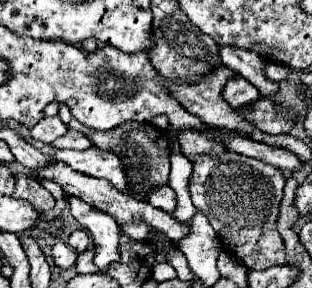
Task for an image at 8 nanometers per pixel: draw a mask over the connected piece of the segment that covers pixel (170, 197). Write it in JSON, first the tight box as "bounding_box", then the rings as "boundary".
{"bounding_box":[147,185,177,213],"boundary":[[[161,185],[161,187],[153,189],[153,191],[147,195],[147,201],[149,201],[153,207],[163,209],[163,211],[169,211],[169,213],[173,213],[173,207],[177,207],[175,193],[173,193],[173,189],[169,189],[169,185]]]}

